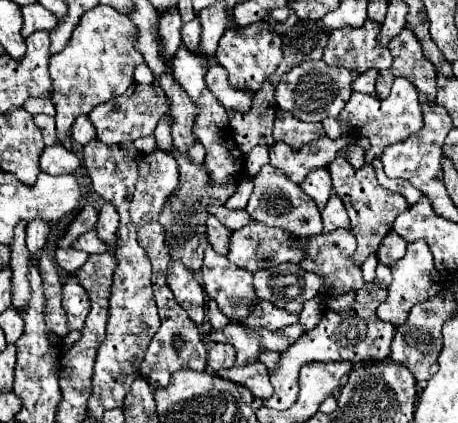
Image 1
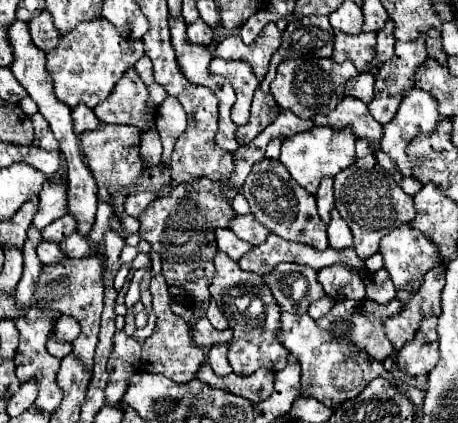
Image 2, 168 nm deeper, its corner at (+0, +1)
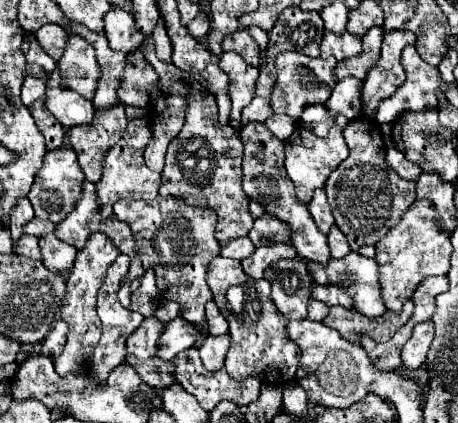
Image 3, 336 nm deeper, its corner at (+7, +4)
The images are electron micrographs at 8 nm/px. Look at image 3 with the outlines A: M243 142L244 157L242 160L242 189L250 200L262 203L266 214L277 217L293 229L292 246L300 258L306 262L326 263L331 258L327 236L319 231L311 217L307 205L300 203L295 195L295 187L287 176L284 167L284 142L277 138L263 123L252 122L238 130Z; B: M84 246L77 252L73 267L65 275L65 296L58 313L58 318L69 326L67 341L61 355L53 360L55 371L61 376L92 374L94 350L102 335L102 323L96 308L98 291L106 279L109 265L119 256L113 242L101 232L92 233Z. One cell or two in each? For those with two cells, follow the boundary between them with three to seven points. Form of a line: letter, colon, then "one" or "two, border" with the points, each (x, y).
A: one
B: one

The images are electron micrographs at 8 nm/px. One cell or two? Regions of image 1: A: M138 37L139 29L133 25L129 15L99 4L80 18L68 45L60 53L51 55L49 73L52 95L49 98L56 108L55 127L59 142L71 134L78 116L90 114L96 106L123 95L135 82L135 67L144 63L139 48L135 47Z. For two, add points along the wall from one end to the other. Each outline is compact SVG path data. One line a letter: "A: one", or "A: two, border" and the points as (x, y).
A: one

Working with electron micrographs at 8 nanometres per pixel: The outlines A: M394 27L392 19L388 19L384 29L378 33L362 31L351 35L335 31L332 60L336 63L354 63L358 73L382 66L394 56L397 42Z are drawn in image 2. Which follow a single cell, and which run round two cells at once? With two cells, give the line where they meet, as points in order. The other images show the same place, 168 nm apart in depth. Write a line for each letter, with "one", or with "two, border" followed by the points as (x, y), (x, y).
A: two, border (377, 33), (374, 59), (371, 62), (374, 67)

